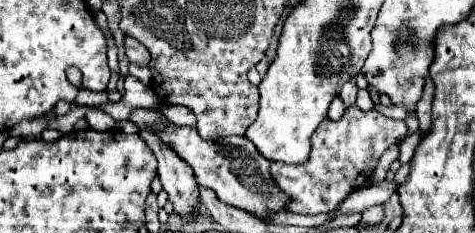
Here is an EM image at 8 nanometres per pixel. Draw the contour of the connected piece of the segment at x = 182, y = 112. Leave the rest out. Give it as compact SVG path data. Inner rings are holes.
M162 104L160 112L164 112L164 116L174 122L176 126L196 126L196 116L192 116L192 112L184 106L170 106L170 104Z

